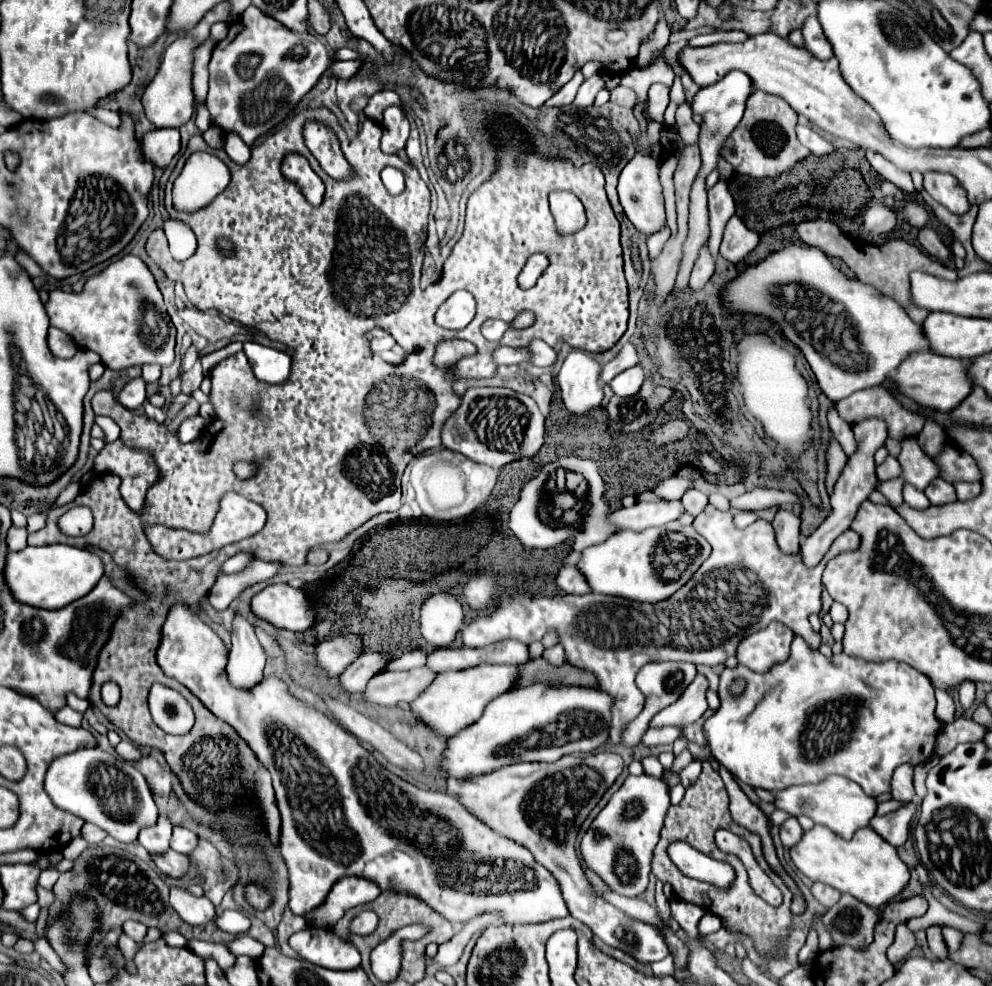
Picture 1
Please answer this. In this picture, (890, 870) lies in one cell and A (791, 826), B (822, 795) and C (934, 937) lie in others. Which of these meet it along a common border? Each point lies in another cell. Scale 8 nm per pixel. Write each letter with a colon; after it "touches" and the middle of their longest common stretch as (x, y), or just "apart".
A: touches (798, 841)
B: touches (839, 834)
C: apart

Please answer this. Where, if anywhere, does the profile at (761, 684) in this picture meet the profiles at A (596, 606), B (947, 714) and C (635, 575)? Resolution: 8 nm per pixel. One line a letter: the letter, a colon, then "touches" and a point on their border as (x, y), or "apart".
A: touches (805, 642)
B: touches (935, 708)
C: apart

